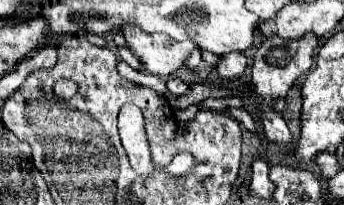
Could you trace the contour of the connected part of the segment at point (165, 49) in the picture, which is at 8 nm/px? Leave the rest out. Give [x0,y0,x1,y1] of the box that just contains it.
[121,24,195,76]

